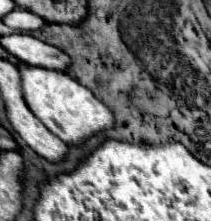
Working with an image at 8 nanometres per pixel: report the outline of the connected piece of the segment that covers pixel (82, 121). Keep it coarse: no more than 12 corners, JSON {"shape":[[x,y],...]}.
{"shape":[[21,65],[27,105],[67,145],[115,127],[87,87]]}

